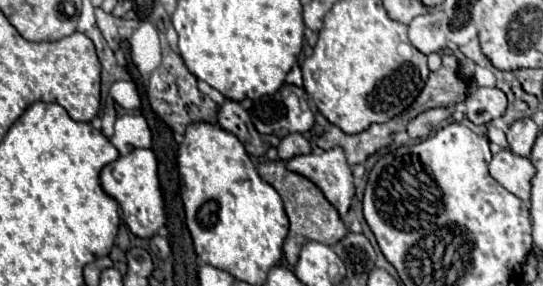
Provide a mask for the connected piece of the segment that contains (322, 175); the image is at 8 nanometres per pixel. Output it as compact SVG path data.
M334 147L320 155L296 155L286 163L286 167L316 183L326 199L338 209L338 213L342 217L346 215L354 197L354 185L342 147Z

